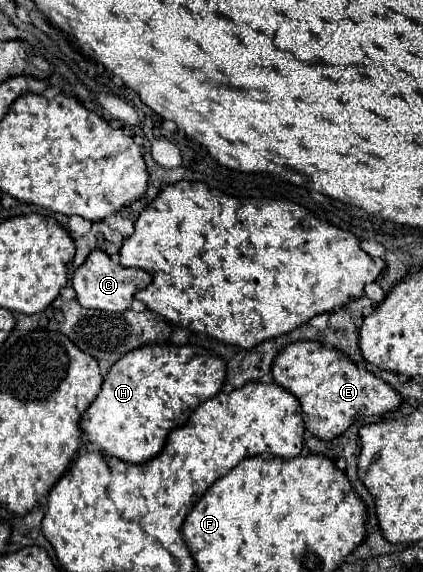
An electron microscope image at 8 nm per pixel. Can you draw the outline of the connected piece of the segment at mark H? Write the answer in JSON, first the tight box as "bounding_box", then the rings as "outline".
{"bounding_box":[79,345,225,463],"outline":[[[145,345],[123,355],[107,373],[103,389],[81,415],[79,427],[89,443],[105,455],[127,463],[153,459],[167,435],[183,425],[201,401],[219,393],[225,379],[225,363],[201,347]]]}

